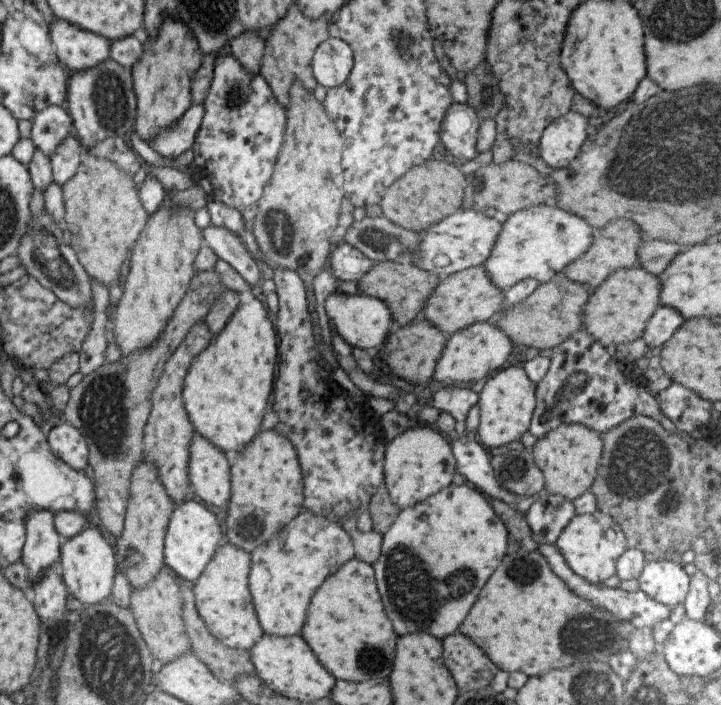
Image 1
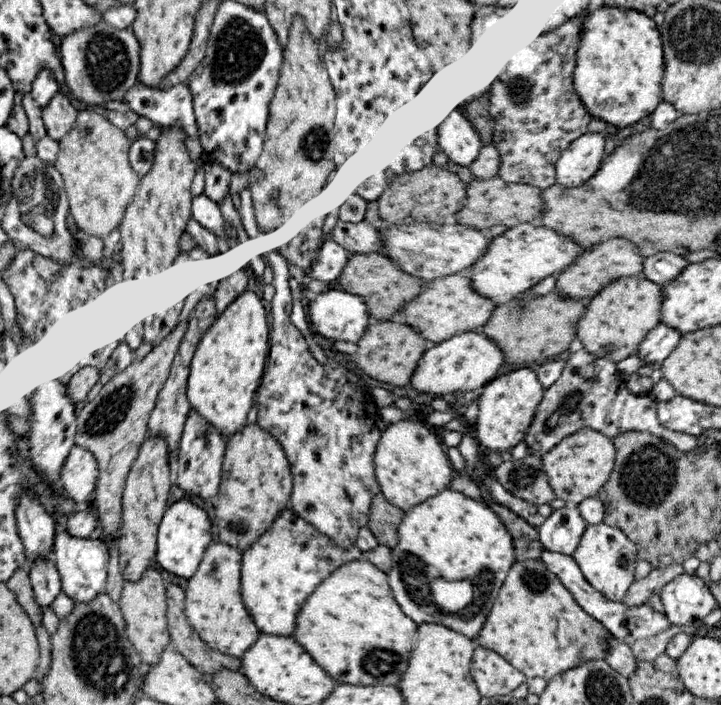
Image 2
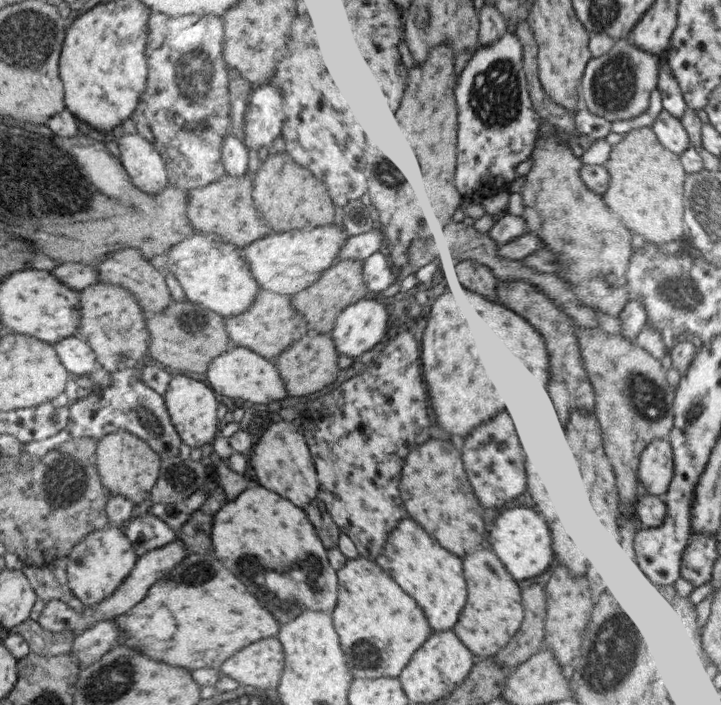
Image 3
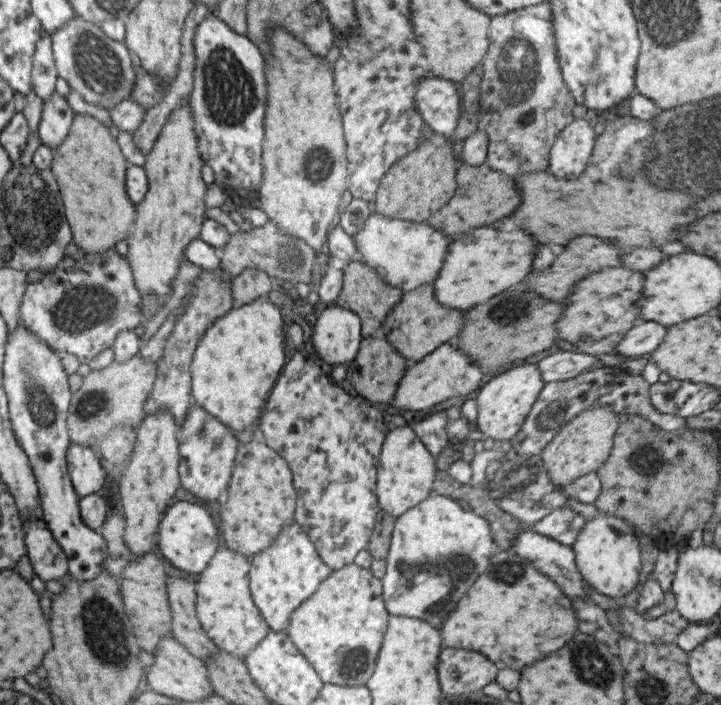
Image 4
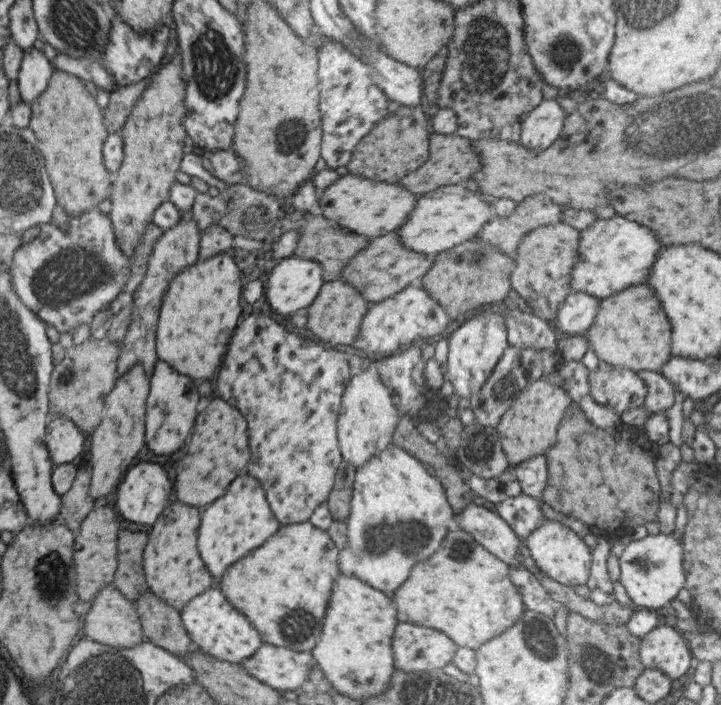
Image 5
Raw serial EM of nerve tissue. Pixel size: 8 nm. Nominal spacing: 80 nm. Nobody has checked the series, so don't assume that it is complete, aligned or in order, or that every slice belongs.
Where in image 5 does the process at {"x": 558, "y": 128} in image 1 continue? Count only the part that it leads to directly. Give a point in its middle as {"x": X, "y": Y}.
{"x": 541, "y": 127}

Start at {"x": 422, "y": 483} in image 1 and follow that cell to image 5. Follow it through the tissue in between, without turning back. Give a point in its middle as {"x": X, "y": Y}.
{"x": 367, "y": 418}

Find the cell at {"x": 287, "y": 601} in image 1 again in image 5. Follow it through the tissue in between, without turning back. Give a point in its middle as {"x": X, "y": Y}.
{"x": 236, "y": 524}

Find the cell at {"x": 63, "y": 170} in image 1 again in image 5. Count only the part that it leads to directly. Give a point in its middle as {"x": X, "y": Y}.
{"x": 35, "y": 72}

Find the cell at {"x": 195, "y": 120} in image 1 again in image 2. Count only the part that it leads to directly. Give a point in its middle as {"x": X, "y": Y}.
{"x": 172, "y": 107}

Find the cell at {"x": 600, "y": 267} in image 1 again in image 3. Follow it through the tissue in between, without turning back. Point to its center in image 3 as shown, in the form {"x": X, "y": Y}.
{"x": 127, "y": 269}

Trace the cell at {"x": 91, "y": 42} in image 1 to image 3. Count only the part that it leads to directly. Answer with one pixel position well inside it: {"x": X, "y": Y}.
{"x": 653, "y": 33}

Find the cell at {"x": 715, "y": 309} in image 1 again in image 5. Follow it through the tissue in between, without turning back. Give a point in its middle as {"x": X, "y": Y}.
{"x": 617, "y": 252}

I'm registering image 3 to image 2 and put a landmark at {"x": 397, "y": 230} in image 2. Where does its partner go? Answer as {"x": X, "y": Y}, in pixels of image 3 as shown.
{"x": 315, "y": 240}

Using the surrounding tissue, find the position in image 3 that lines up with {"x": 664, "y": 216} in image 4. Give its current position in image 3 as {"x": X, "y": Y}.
{"x": 63, "y": 232}

